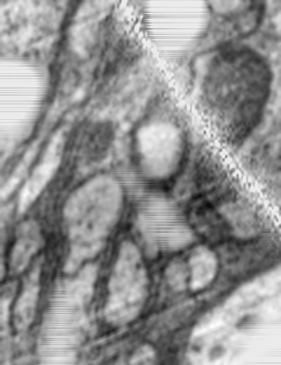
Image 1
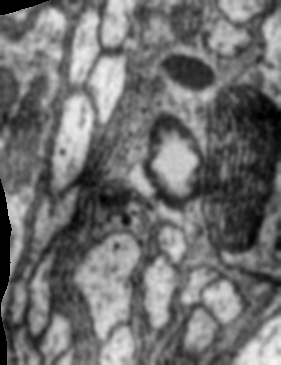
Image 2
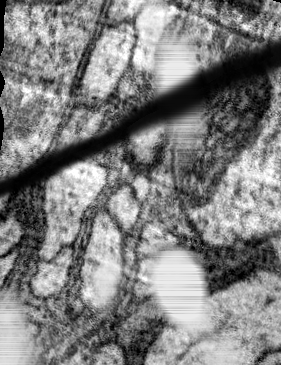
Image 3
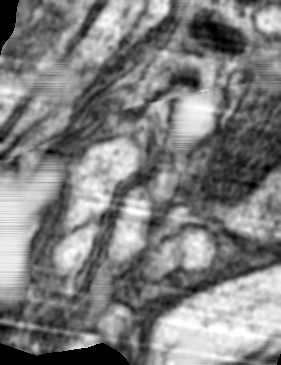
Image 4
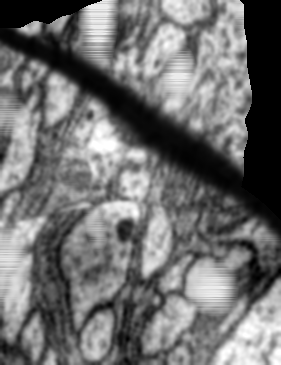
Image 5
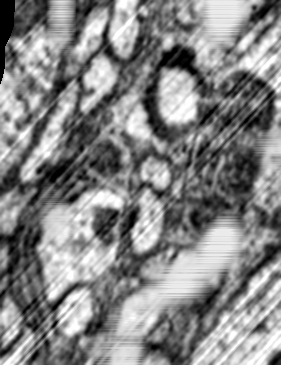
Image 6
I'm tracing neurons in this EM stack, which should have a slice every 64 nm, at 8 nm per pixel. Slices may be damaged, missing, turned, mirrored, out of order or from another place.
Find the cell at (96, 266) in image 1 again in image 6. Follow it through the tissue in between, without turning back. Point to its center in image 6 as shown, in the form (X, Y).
(74, 313)

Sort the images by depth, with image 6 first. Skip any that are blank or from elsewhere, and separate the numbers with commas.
6, 5, 2, 4, 3, 1

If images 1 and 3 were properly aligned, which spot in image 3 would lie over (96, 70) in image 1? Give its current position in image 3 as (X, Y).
(116, 99)

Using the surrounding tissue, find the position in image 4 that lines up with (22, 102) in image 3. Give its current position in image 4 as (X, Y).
(31, 25)

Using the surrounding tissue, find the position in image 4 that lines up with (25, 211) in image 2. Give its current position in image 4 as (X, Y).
(20, 94)

